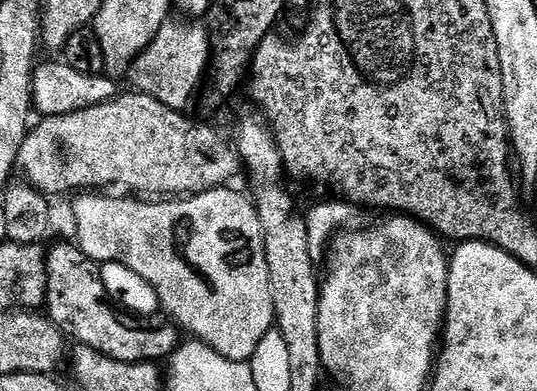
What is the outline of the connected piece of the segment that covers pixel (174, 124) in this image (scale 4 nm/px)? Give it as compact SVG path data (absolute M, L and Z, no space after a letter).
M132 93L118 94L117 98L66 115L47 115L26 134L19 149L17 167L24 182L47 197L65 195L68 191L81 193L86 189L126 187L126 192L140 193L145 197L188 197L202 191L232 184L237 174L242 174L243 164L237 156L236 146L229 143L213 127L205 123L192 123L188 114L155 101L155 97Z

